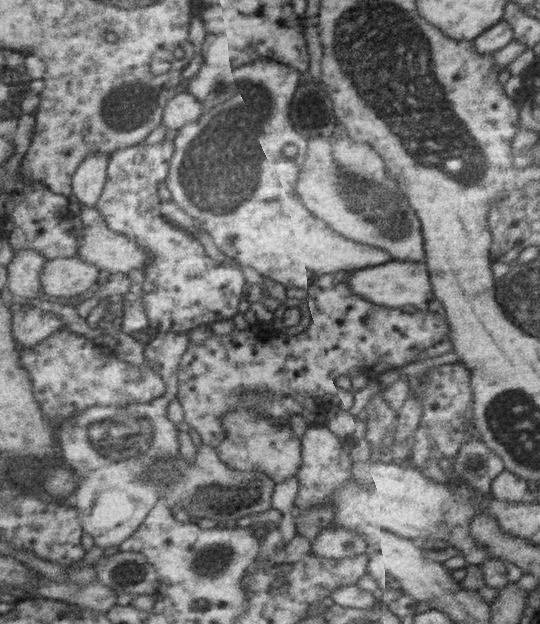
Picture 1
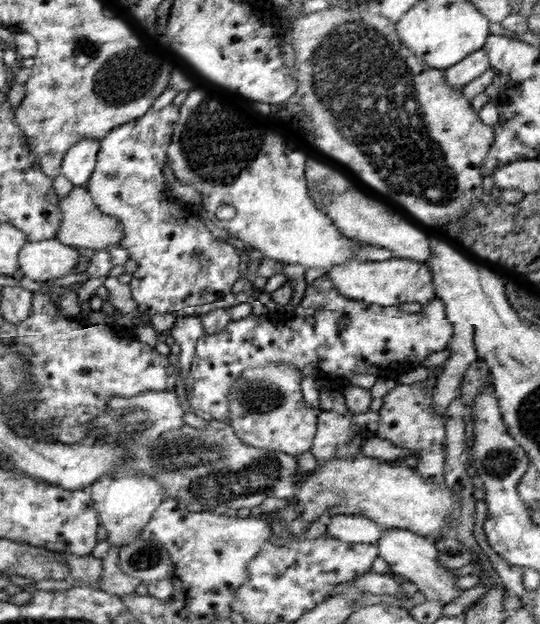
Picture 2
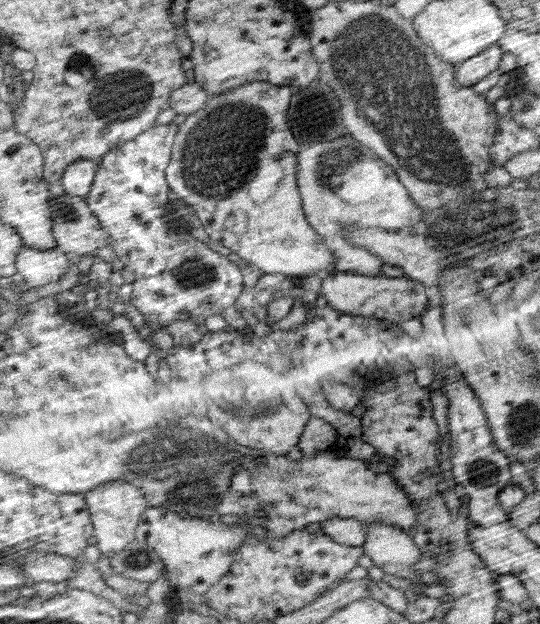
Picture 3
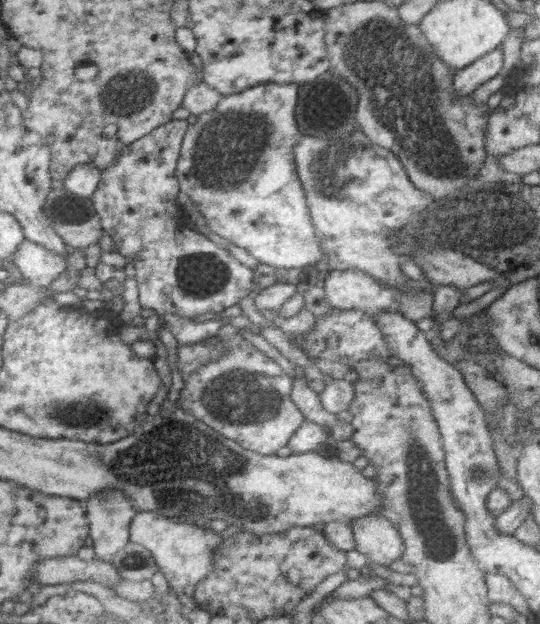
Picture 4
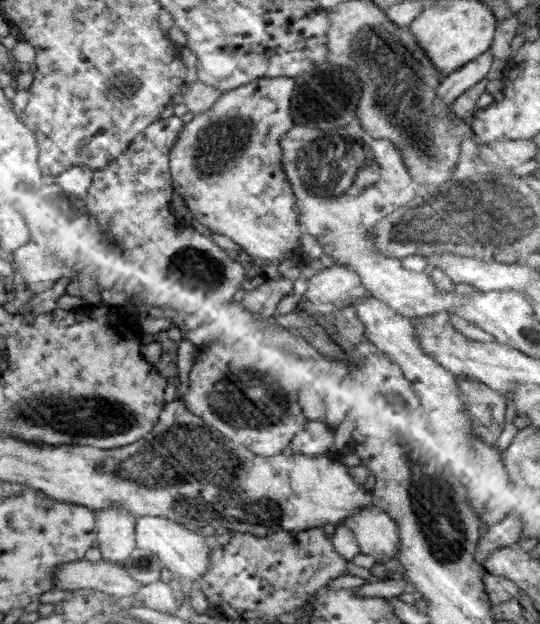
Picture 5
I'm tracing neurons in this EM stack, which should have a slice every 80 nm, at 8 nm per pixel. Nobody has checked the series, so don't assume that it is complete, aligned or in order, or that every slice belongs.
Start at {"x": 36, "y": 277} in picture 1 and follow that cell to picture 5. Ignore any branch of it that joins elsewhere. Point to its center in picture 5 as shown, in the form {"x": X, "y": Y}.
{"x": 11, "y": 234}

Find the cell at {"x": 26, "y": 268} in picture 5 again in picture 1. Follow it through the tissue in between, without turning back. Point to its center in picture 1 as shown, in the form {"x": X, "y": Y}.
{"x": 72, "y": 277}

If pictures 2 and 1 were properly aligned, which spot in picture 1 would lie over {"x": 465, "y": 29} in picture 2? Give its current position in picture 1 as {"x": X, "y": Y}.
{"x": 485, "y": 6}

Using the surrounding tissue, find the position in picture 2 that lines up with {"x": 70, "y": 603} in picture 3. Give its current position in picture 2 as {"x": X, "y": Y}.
{"x": 79, "y": 603}

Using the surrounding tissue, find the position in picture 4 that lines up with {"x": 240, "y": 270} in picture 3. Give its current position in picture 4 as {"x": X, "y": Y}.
{"x": 246, "y": 268}

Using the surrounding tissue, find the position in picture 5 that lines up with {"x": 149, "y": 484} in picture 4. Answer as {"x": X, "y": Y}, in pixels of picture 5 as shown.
{"x": 156, "y": 488}

